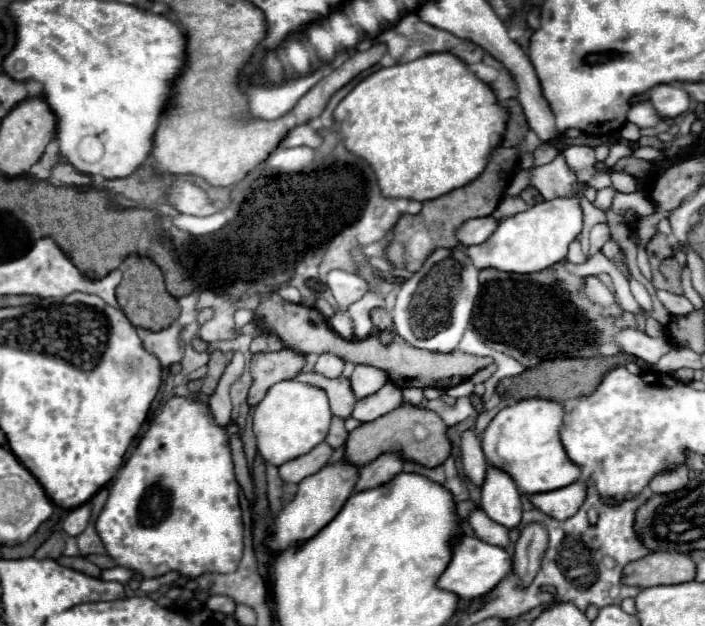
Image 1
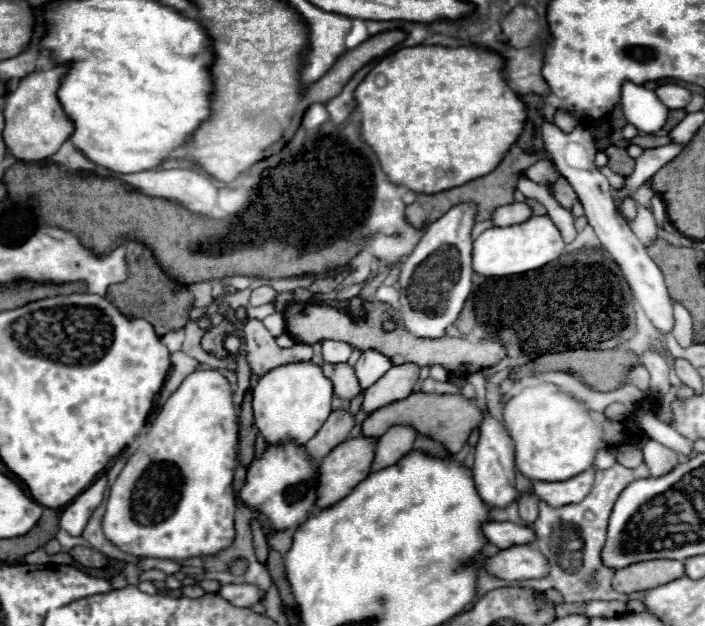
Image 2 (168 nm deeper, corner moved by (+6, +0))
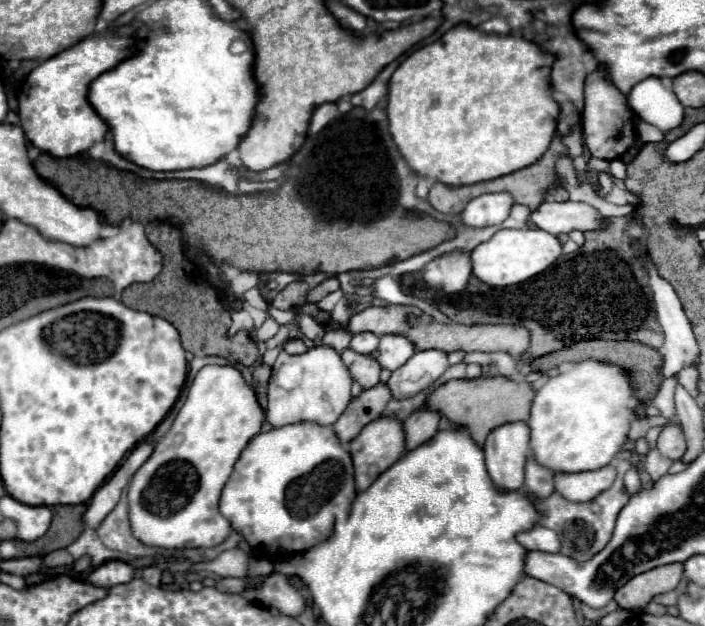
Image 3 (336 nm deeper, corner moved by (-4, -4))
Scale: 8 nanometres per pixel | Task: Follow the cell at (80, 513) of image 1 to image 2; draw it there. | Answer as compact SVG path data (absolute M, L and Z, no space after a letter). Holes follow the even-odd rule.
M103 474L81 496L77 496L63 510L63 514L61 514L61 528L67 530L71 536L81 536L81 532L87 526L93 510L103 502L105 488L107 488L107 476Z

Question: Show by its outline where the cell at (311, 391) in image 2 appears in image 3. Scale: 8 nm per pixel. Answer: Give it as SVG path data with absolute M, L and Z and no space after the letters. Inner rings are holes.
M313 346L309 348L309 352L299 356L289 356L285 350L281 350L269 378L267 422L275 428L301 424L305 420L331 426L343 414L351 400L351 384L353 380L349 376L349 370L333 348Z

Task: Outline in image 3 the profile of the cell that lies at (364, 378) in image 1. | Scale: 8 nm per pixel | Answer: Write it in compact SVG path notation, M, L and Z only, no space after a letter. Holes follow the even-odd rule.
M397 334L383 336L379 342L379 348L377 348L379 366L389 372L401 368L413 354L415 354L413 344L405 336L397 336Z

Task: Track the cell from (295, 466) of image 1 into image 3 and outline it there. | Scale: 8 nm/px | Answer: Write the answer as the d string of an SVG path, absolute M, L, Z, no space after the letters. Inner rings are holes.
M377 384L375 388L363 390L357 398L353 398L341 418L331 426L341 444L349 444L369 422L377 420L389 400L391 392L387 384Z

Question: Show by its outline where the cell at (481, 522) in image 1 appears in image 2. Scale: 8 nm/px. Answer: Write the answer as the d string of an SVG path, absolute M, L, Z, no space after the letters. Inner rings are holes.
M487 522L483 526L483 532L485 532L487 540L491 544L499 546L501 550L511 548L515 544L533 544L537 540L533 528L513 524L513 522Z

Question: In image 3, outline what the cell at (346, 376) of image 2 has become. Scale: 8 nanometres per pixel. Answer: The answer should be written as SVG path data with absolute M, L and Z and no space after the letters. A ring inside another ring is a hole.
M345 350L341 358L343 358L343 364L347 366L347 370L351 372L351 378L355 382L359 382L363 390L373 388L375 384L379 384L381 368L379 368L377 360L373 360L369 356L361 356L353 350Z

